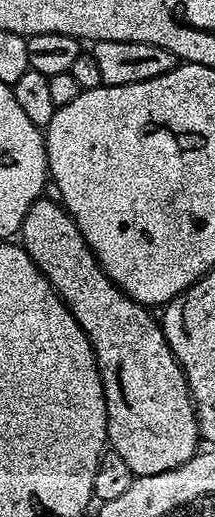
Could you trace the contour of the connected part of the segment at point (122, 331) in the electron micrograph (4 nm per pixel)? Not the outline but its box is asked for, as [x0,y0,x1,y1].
[19,198,199,477]

